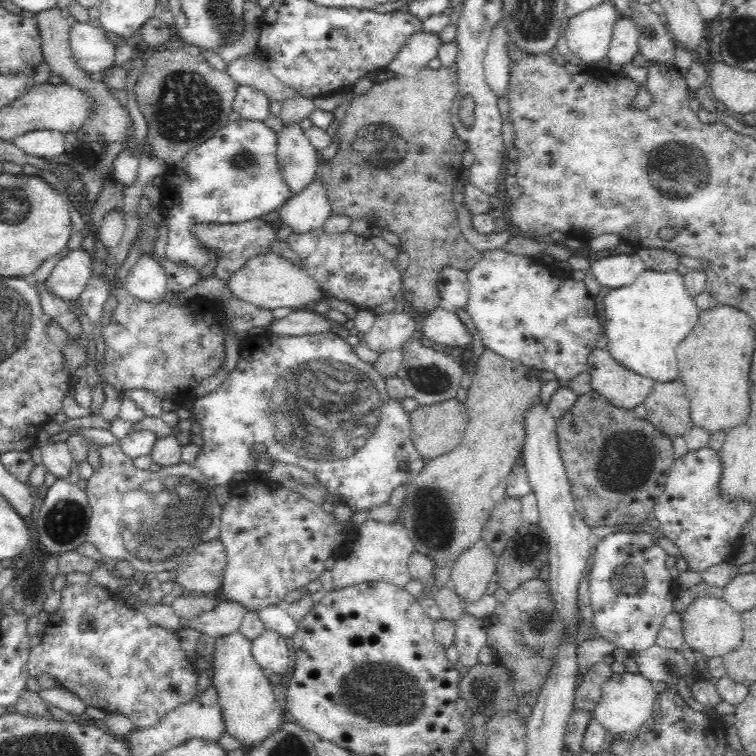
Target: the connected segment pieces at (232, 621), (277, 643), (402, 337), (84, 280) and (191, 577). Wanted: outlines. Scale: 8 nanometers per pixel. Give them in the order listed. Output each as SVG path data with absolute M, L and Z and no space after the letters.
M224 600L212 611L186 619L183 628L198 630L214 638L234 632L239 627L248 610L238 602Z
M264 629L251 640L251 655L263 672L285 674L290 660L289 640L276 631Z
M383 312L375 316L370 331L360 335L360 338L374 352L400 348L417 333L417 319L412 312Z
M83 248L68 251L66 256L56 262L43 281L43 286L62 300L78 300L88 284L91 267L90 257Z
M219 539L200 543L173 572L173 579L183 586L185 593L212 594L223 584L226 564L226 550Z

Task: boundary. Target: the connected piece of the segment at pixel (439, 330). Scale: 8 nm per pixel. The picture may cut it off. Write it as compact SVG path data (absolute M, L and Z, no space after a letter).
M440 307L429 312L422 321L422 333L426 338L436 342L440 348L466 348L472 344L472 336L456 313Z

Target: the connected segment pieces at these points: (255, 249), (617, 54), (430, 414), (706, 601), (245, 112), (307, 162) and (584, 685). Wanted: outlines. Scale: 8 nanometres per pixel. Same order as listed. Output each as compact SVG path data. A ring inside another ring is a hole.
M272 215L256 217L239 223L198 224L192 228L192 233L206 245L216 257L213 275L220 280L226 280L237 268L240 268L249 258L266 254L279 254L284 260L294 266L303 266L302 259L290 248L286 240L280 238L279 224Z
M620 15L613 28L607 59L611 66L630 62L639 51L639 30L632 18Z
M452 397L429 405L418 405L410 414L411 437L416 450L425 459L447 453L462 440L468 416L466 403Z
M709 595L698 597L681 616L684 644L697 655L723 657L736 650L743 640L741 614L736 613L723 599Z
M237 84L231 108L242 119L264 123L270 117L270 103L271 99L262 90L256 90L246 84Z
M301 122L283 124L277 134L276 154L280 173L293 194L302 192L321 165L320 154L305 136Z
M604 661L593 664L590 671L583 676L583 682L575 690L574 707L593 712L601 699L603 685L613 676L611 664Z

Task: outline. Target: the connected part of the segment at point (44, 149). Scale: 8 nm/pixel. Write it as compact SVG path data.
M37 129L15 136L11 141L28 156L50 158L65 153L63 134L58 130Z

